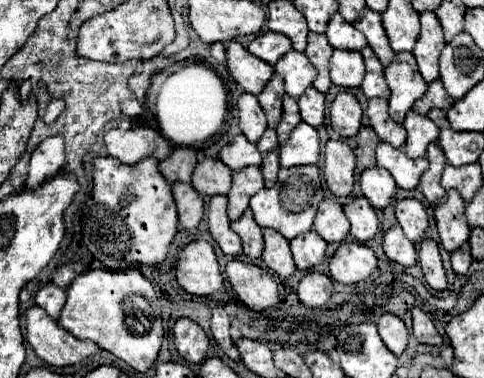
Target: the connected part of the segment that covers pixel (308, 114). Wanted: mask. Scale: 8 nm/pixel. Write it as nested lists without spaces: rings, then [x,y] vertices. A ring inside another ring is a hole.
[[[308,87],[306,93],[298,99],[302,121],[306,121],[312,127],[320,127],[324,123],[324,95],[316,91],[314,87]]]

